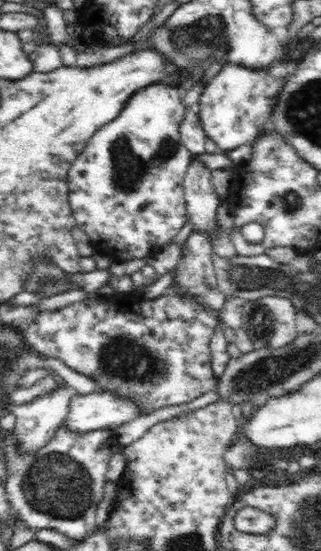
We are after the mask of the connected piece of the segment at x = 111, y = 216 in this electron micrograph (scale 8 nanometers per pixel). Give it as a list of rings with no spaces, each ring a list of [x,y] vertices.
[[[159,82],[140,88],[134,96],[130,96],[130,100],[126,100],[122,112],[112,122],[94,132],[67,172],[74,226],[90,237],[96,252],[110,257],[119,256],[124,261],[152,258],[176,238],[189,219],[183,180],[192,154],[183,146],[179,133],[188,108],[182,104],[177,89],[178,85]]]

